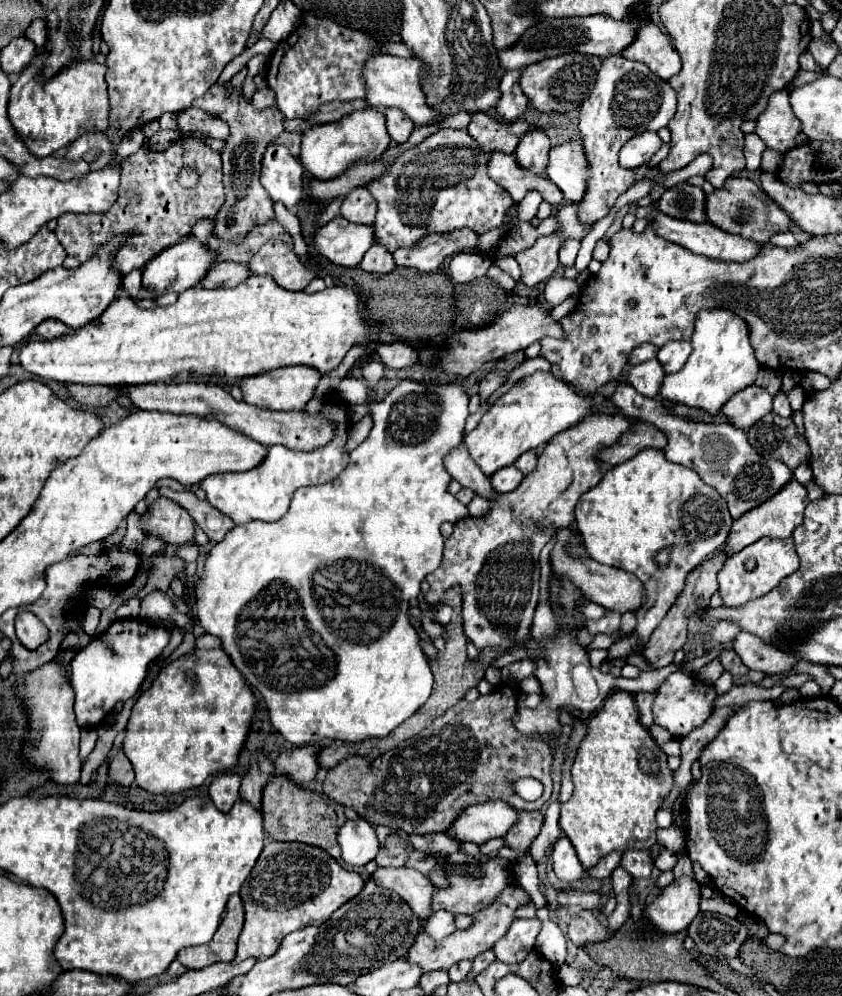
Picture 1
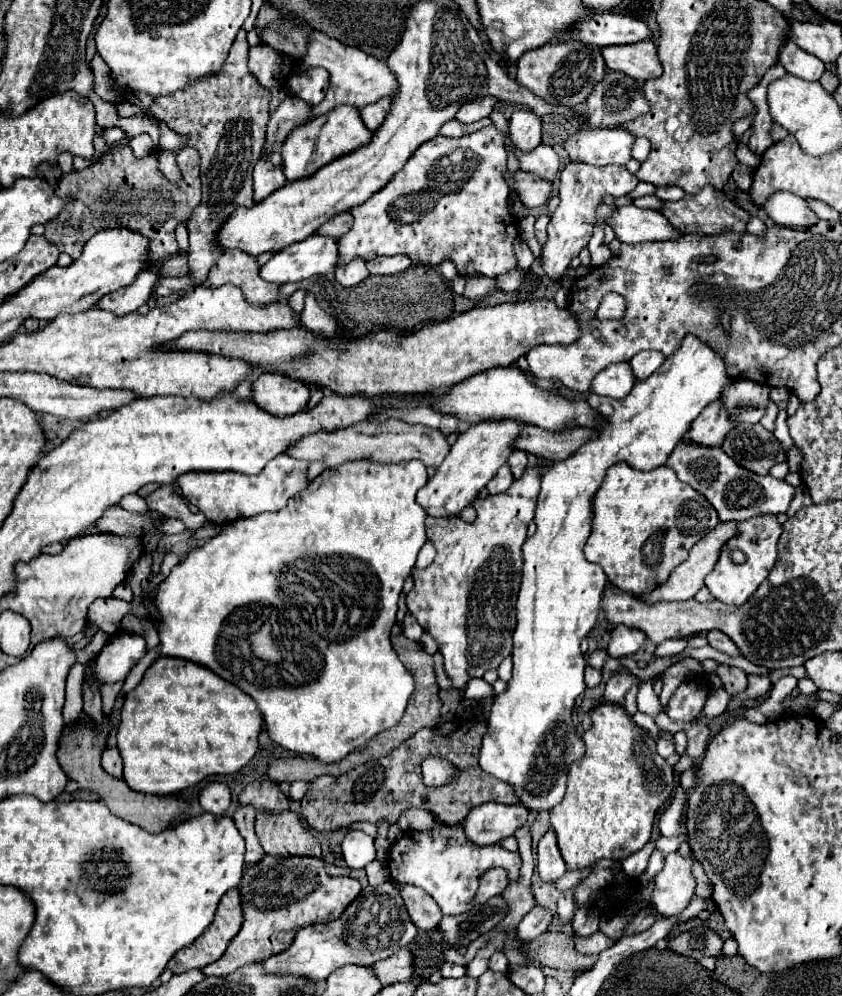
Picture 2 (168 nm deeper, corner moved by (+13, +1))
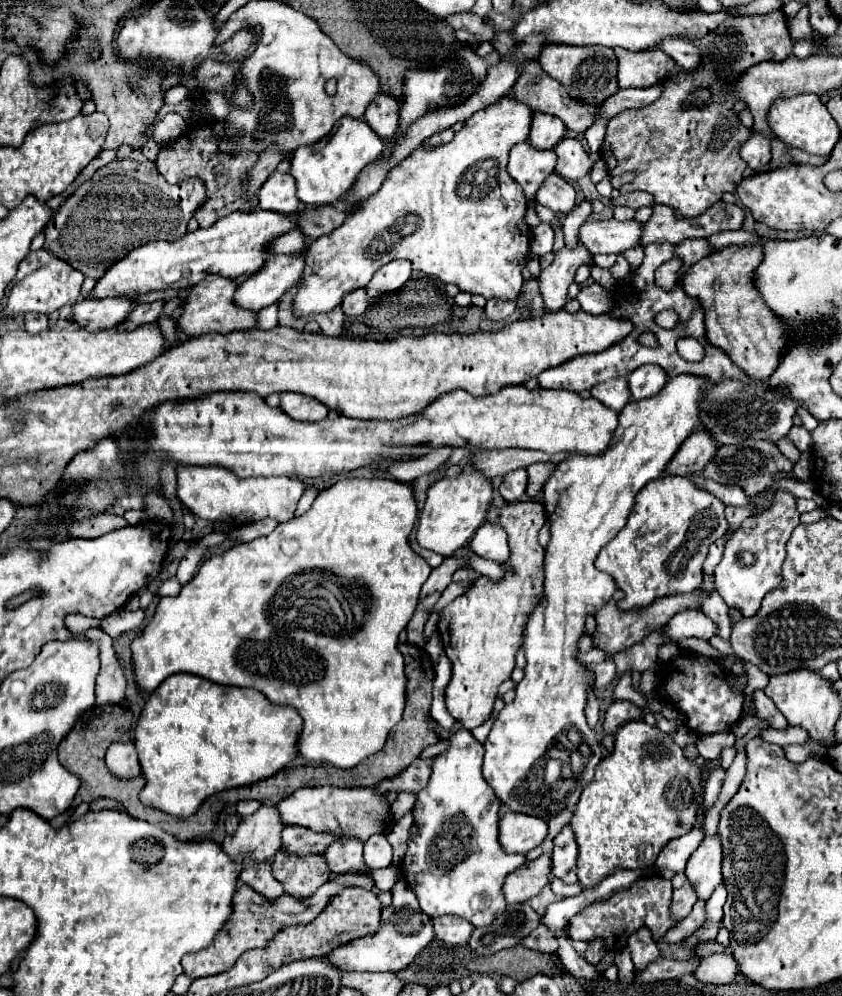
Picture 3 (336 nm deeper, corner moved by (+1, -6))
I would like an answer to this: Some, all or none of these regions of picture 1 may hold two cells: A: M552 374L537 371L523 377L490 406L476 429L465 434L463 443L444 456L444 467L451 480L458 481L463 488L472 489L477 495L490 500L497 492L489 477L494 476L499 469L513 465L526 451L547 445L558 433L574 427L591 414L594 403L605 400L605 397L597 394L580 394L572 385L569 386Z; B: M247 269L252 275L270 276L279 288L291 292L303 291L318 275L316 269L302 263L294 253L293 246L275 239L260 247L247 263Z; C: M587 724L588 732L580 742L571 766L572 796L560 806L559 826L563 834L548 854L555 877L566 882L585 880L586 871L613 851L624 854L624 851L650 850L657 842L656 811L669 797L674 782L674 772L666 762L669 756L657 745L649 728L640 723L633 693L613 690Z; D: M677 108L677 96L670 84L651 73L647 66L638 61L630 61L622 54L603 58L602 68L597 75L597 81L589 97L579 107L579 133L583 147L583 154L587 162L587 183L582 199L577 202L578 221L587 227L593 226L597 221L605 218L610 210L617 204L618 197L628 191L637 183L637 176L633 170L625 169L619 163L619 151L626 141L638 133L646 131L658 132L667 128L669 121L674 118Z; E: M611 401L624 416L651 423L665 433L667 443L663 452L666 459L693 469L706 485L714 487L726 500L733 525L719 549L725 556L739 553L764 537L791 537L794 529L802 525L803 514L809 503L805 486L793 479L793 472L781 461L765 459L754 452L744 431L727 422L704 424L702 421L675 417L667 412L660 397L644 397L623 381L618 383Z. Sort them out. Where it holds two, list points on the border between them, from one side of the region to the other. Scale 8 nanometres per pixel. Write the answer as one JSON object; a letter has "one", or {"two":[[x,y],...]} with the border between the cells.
{"A":{"two":[[463,443],[473,462],[488,477]]},"B":"one","C":{"two":[[562,834],[571,842],[577,858],[586,870]]},"D":"one","E":{"two":[[793,479],[774,496],[771,496],[751,511],[733,520]]}}

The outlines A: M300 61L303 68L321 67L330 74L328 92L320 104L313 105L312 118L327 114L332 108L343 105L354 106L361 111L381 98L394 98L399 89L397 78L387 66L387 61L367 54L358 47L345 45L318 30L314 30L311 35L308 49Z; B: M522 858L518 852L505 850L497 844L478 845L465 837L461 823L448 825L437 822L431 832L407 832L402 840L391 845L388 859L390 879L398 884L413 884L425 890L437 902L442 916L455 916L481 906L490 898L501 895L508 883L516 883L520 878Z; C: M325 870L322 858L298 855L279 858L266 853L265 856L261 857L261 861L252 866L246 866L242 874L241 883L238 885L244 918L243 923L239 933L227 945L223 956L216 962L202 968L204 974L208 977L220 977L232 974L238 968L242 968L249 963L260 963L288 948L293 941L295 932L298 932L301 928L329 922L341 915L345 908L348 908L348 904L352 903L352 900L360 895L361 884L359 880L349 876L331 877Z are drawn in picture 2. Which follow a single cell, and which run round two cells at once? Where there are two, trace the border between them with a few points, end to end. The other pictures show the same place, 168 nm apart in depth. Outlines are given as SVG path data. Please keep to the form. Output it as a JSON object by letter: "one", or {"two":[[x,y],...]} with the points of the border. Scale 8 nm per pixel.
{"A":"one","B":{"two":[[509,882],[502,867],[486,869],[477,879],[478,886],[471,901],[473,907]]},"C":"one"}

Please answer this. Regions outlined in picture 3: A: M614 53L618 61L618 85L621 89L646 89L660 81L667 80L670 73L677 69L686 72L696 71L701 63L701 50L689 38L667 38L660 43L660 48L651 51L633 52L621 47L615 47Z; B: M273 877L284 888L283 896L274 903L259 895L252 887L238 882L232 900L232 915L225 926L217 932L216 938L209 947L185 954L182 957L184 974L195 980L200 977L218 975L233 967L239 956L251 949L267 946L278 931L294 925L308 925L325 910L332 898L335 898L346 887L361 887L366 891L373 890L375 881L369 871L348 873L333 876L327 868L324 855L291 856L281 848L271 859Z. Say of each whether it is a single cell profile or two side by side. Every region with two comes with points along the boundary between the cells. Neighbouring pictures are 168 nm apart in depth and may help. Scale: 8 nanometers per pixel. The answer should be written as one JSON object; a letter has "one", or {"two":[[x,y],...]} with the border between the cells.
{"A":{"two":[[659,49],[673,60],[677,68]]},"B":{"two":[[333,876],[313,894],[301,900],[290,894],[284,894]]}}

